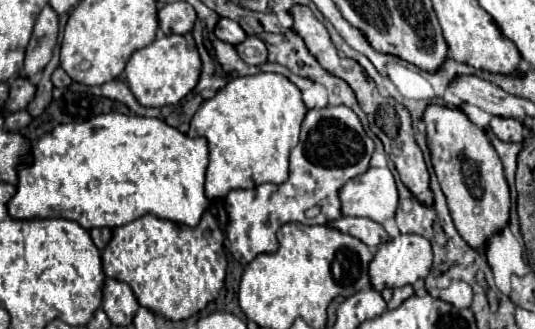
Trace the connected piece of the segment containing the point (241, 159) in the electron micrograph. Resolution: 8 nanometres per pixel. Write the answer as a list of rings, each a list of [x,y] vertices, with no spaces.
[[[278,73],[236,77],[212,99],[204,101],[190,121],[188,135],[208,139],[210,165],[206,171],[206,197],[224,199],[232,189],[284,183],[288,179],[288,153],[298,143],[304,115],[306,105],[300,89]]]

